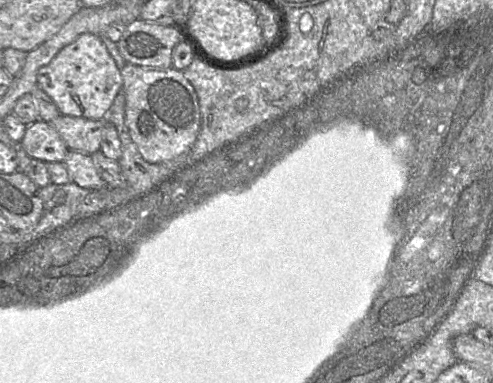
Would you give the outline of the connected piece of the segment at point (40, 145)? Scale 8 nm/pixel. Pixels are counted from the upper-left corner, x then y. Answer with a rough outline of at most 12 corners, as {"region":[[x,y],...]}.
{"region":[[36,120],[20,141],[30,158],[62,162],[68,148],[51,123]]}

